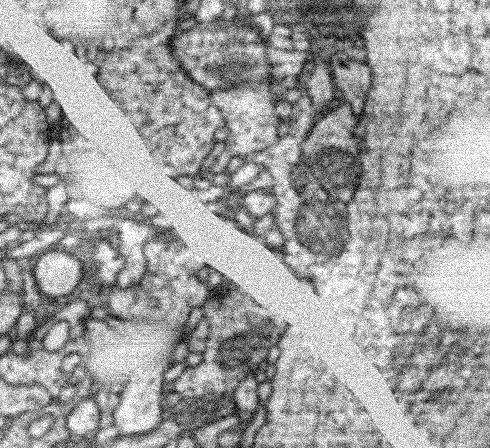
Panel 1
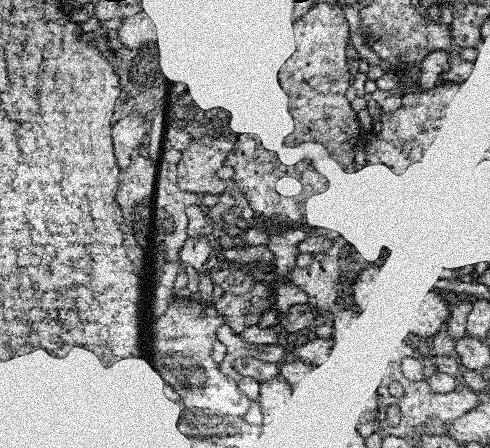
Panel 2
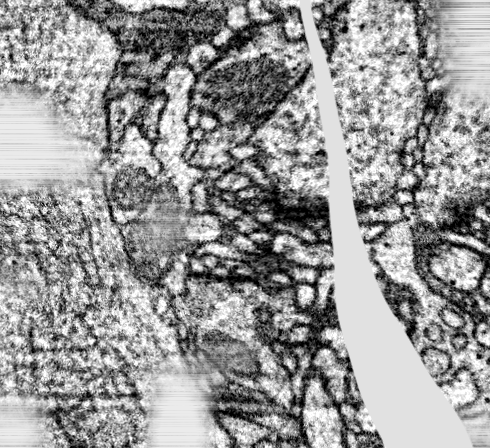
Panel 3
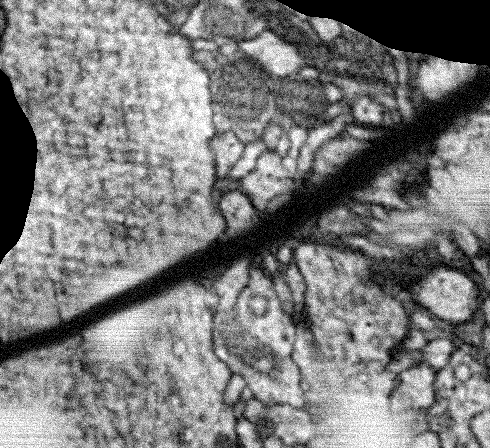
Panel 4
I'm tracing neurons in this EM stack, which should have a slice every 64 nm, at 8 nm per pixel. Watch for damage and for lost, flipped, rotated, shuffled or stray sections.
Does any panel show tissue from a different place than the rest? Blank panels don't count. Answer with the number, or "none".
none

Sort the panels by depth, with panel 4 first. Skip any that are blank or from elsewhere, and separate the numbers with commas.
4, 1, 2, 3

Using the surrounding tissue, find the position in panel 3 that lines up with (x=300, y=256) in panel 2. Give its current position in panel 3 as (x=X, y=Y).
(x=366, y=226)

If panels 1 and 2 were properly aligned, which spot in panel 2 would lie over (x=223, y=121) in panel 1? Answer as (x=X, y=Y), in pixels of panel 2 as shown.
(x=226, y=159)

